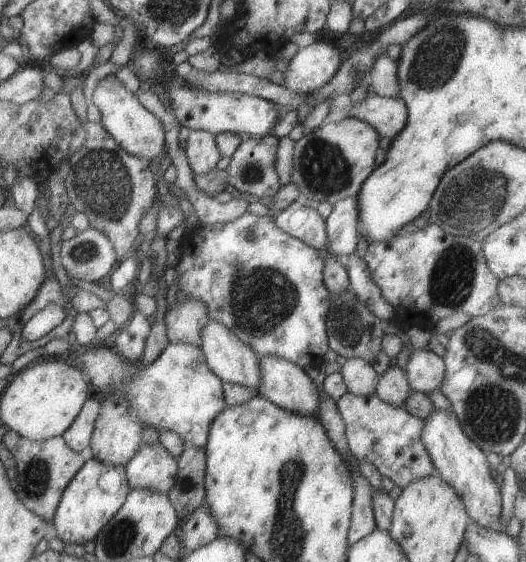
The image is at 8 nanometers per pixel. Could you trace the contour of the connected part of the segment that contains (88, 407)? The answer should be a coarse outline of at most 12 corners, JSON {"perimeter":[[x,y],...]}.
{"perimeter":[[89,398],[61,436],[80,453],[90,446],[102,404]]}

